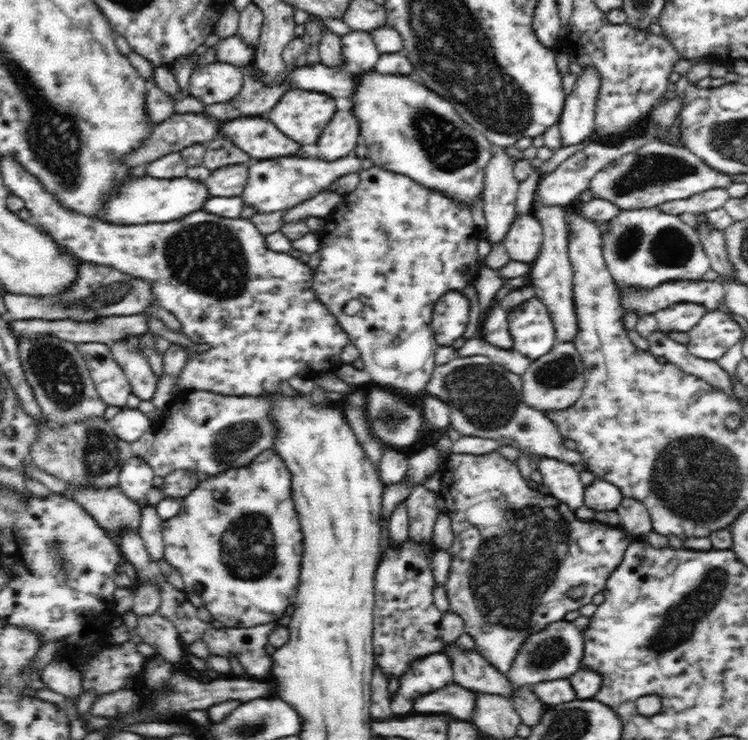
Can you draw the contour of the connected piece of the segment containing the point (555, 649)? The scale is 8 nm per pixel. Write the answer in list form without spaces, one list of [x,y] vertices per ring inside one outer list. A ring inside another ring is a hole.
[[[572,621],[554,622],[544,630],[531,634],[525,640],[513,665],[505,675],[514,686],[537,685],[539,682],[548,682],[558,679],[568,679],[574,672],[582,669],[582,656],[584,650],[584,635]]]

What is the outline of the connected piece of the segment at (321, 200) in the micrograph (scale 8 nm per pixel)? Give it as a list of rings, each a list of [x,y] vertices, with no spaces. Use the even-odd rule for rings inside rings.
[[[326,190],[316,194],[312,198],[301,202],[288,209],[283,216],[283,224],[296,222],[296,220],[307,220],[310,216],[323,219],[330,214],[342,202],[342,195],[335,191]]]

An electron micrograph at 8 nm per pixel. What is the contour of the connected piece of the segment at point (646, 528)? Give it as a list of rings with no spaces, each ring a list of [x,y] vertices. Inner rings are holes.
[[[635,498],[622,499],[615,508],[619,514],[620,526],[633,540],[646,541],[646,534],[652,529],[651,516],[643,502]]]

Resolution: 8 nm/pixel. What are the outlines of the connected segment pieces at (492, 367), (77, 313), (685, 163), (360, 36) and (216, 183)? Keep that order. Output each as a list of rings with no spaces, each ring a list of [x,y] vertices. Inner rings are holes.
[[[486,356],[456,357],[442,366],[435,366],[432,376],[425,388],[425,394],[435,396],[450,406],[449,422],[454,430],[458,430],[461,436],[478,436],[478,438],[490,438],[499,440],[504,445],[512,446],[527,456],[540,455],[553,458],[571,465],[578,464],[581,454],[577,450],[569,450],[564,444],[564,437],[559,433],[556,425],[542,415],[540,411],[528,407],[521,398],[523,382],[521,376],[506,370],[502,366],[493,364]]]
[[[84,263],[79,266],[78,279],[68,291],[51,294],[50,297],[28,297],[28,294],[10,294],[4,296],[7,317],[10,320],[96,320],[108,316],[129,316],[143,314],[147,307],[157,303],[151,293],[151,286],[140,278],[124,276],[108,266]]]
[[[650,140],[642,148],[607,164],[590,180],[588,189],[596,198],[613,202],[620,210],[656,207],[662,202],[690,198],[712,188],[728,188],[730,175],[710,168],[686,147],[674,143]]]
[[[354,30],[340,37],[342,55],[349,67],[370,71],[381,55],[369,31]]]
[[[246,164],[224,166],[211,171],[210,176],[204,180],[212,197],[241,196],[249,177],[249,167]]]

